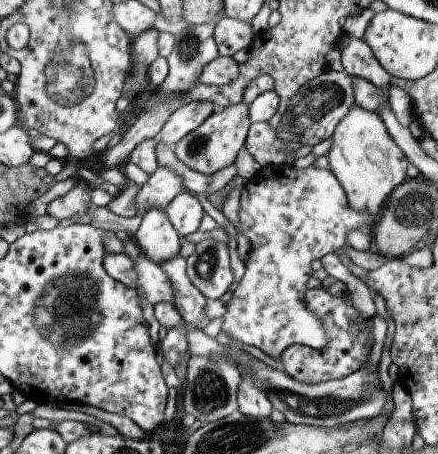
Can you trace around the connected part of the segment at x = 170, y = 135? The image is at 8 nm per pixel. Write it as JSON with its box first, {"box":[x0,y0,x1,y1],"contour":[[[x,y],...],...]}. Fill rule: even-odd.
{"box":[155,100,214,148],"contour":[[[196,100],[188,102],[170,114],[170,118],[166,120],[166,124],[155,139],[173,148],[188,133],[210,118],[214,112],[214,104],[210,102],[196,102]]]}

